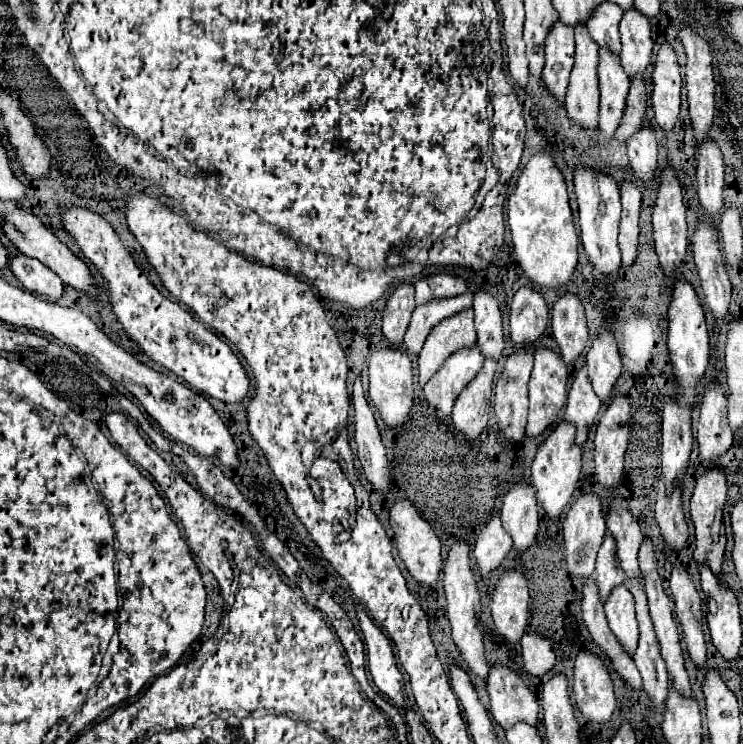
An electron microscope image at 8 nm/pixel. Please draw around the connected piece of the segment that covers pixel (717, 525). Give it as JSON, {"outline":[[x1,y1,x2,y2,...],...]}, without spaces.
{"outline":[[708,467,704,475,696,479,694,495,690,501,690,515,696,527,694,559,698,565,702,563,710,565,712,573,716,575,722,575,722,559,724,559,724,547,726,547,726,533,724,533,724,521,722,521,724,503,726,503,726,475,722,467]]}

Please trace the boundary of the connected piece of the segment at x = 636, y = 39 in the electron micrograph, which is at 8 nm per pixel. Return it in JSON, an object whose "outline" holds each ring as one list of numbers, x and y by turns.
{"outline":[[628,9,620,21,620,59,628,75,644,73,652,63,652,37,650,37,650,19,636,11]]}

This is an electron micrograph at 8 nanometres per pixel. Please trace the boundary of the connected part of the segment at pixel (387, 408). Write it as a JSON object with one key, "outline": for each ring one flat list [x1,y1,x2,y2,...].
{"outline":[[390,347,376,349,368,361,368,377,370,377,370,399,380,411,384,423,394,429,404,425,414,401,414,387,412,387,414,371,412,371,410,355,406,351,390,349]]}

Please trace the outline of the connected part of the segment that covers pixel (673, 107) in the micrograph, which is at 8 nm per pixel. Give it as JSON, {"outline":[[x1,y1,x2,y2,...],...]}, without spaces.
{"outline":[[660,45,652,69,652,109,656,123,670,131,680,115,680,65,672,45]]}

